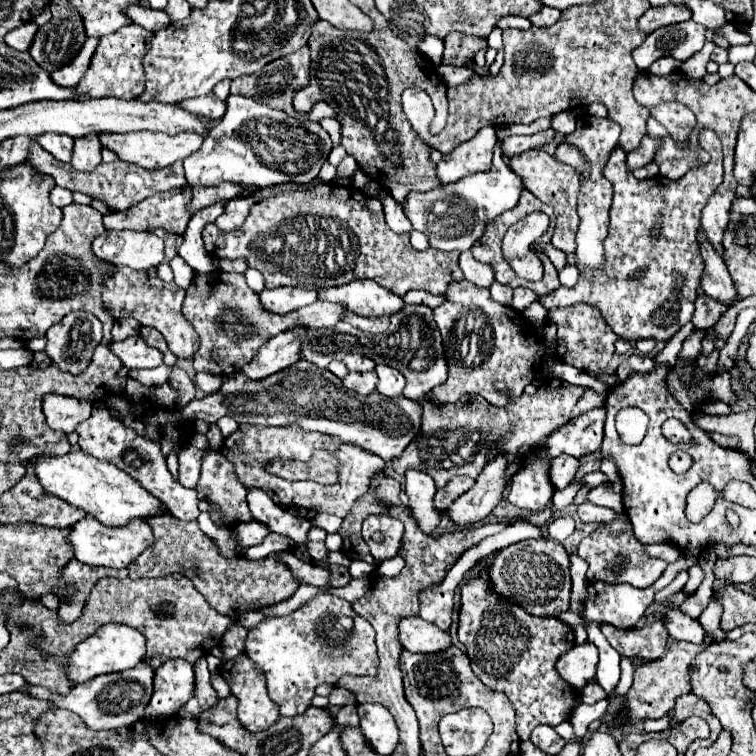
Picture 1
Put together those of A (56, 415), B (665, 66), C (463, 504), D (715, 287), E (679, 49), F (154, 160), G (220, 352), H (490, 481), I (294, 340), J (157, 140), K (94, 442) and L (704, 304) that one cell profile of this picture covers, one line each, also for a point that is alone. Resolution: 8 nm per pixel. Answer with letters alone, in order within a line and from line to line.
A
B
C H
D
E
F J
G
I
K
L

